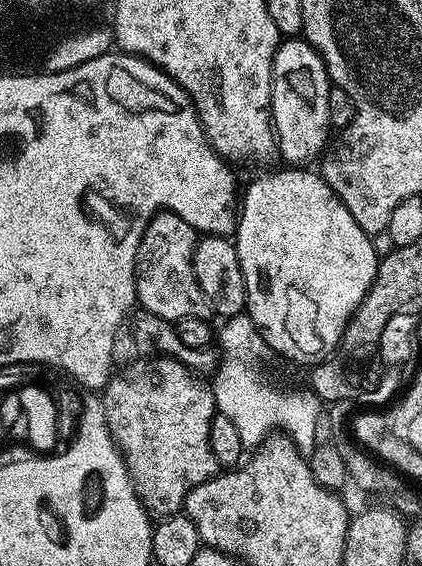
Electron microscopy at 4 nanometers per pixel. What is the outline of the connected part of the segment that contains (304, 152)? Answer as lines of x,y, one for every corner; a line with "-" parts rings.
284,38
281,39
280,44
276,48
274,54
274,62
272,63
272,126
276,129
276,142
278,145
278,152
281,157
285,156
285,161
292,162
295,156
301,156
304,160
315,161
329,147
330,136
328,140
328,132
330,133
330,81
328,78
328,71
324,65
324,59
320,57
319,52
314,51
309,45
308,41
303,38

